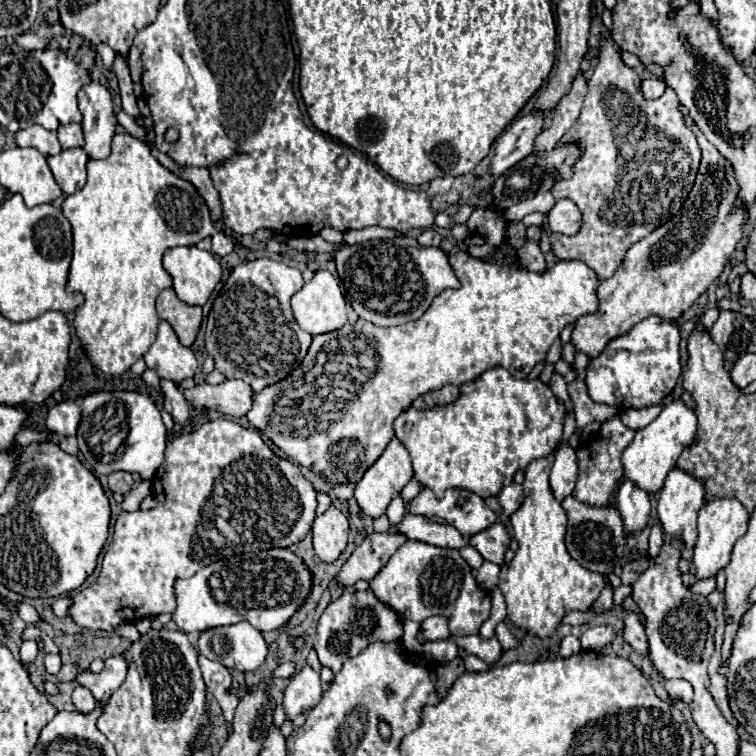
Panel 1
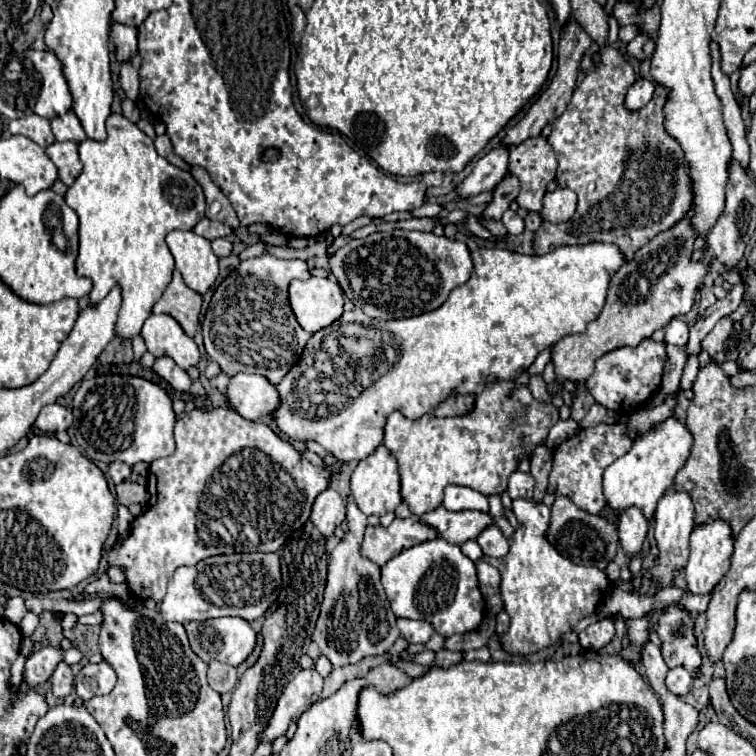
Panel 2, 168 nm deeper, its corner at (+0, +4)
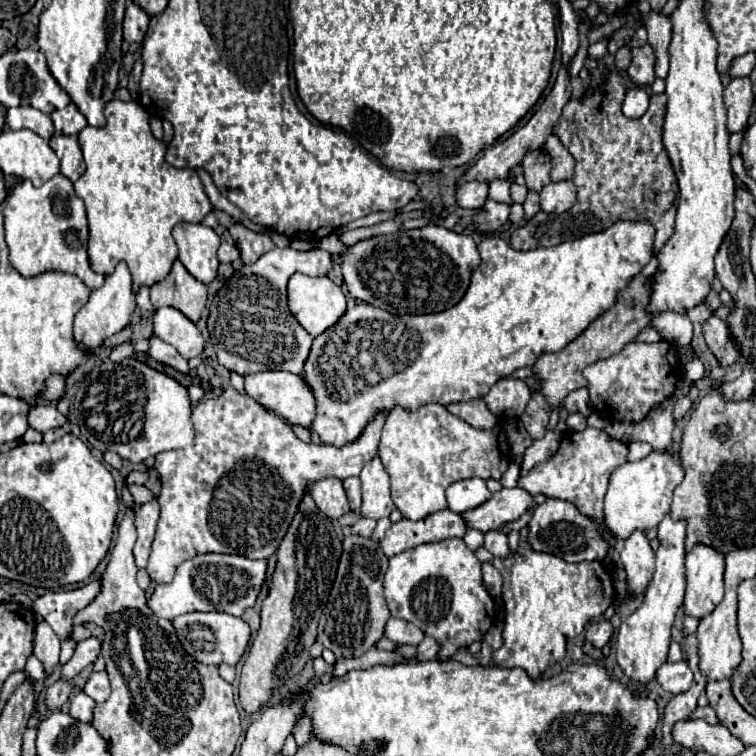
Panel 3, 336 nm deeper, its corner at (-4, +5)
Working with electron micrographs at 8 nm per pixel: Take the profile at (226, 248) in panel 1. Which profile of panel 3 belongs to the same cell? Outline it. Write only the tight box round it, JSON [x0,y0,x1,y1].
[218,242,240,262]

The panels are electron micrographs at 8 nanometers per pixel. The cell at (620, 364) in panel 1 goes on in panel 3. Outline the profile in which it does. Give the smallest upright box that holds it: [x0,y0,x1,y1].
[584,342,678,420]

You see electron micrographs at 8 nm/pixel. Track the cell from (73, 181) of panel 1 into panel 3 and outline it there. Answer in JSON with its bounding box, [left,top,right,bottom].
[50,136,84,182]

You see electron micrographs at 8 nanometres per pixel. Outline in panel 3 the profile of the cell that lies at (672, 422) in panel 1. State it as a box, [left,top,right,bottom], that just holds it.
[604,452,684,538]

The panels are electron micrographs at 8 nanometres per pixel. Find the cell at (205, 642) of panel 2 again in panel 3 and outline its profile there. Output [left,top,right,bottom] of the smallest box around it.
[172,612,250,666]

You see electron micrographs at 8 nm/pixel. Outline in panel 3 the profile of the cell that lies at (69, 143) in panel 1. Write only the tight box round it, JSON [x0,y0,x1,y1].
[52,104,88,136]

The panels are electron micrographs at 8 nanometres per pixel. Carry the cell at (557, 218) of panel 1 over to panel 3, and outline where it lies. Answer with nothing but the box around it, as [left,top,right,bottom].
[540,182,576,214]

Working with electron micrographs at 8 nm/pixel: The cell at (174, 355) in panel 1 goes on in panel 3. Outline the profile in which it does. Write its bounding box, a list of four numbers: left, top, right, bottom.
[154,308,204,360]

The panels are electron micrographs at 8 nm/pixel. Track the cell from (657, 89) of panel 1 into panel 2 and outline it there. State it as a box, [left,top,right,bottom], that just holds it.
[624,79,654,111]

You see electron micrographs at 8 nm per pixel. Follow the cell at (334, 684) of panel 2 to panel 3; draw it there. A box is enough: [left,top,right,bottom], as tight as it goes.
[292,720,312,746]

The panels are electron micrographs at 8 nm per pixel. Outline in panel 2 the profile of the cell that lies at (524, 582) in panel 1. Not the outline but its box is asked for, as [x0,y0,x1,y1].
[498,499,610,657]

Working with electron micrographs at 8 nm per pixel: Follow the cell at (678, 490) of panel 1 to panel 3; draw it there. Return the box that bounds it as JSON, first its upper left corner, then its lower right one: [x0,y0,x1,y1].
[616,516,686,684]

